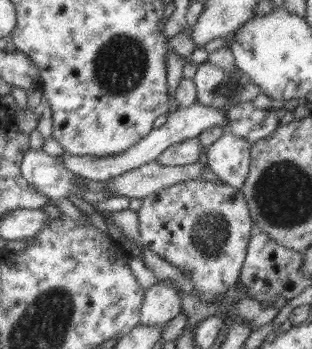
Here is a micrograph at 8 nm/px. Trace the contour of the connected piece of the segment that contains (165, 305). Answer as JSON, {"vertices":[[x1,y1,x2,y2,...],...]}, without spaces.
{"vertices":[[163,282,147,288,141,304,140,323,146,326,163,326,182,314,182,299,178,291]]}

